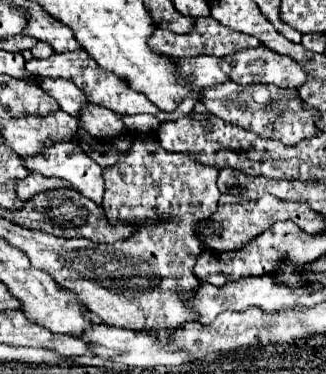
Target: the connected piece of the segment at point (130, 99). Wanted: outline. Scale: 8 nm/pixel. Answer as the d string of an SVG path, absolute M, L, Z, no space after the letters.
M83 49L73 51L73 53L53 53L49 59L31 59L31 61L27 61L27 71L33 73L33 75L39 75L39 77L63 77L63 79L69 79L85 93L85 97L89 97L89 103L101 105L101 107L111 109L111 111L115 111L119 115L147 113L147 115L155 115L159 121L173 121L177 117L187 115L197 103L197 97L189 95L189 97L185 97L185 101L181 101L181 105L173 113L161 113L161 111L155 109L155 105L143 93L137 93L137 91L129 89L129 83L125 79L117 77L115 73L109 73L109 71L101 69L97 65L97 61L93 61L93 57L89 57L89 53L83 51Z

